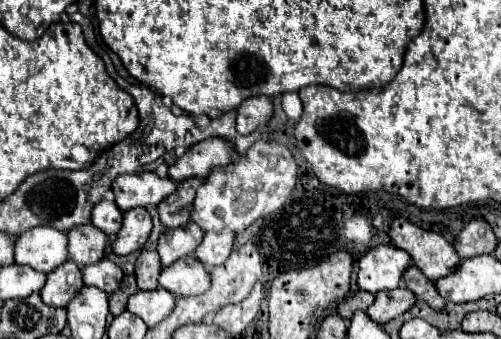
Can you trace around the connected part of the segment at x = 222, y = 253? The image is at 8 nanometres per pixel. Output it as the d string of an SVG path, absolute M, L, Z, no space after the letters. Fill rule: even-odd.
M206 232L194 254L204 264L204 268L214 268L228 260L232 248L234 248L232 232Z

